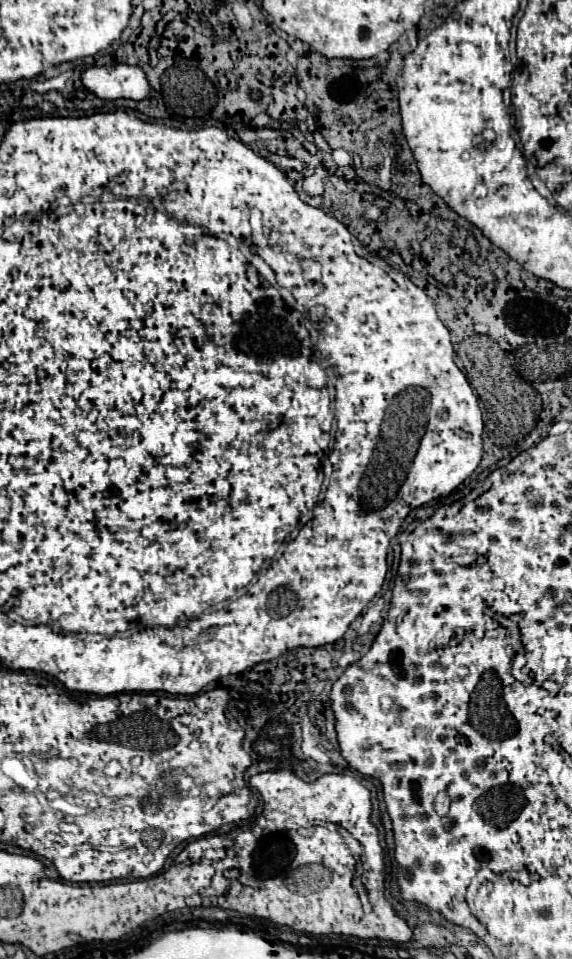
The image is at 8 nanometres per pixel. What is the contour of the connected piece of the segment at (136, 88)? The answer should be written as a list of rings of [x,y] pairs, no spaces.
[[[104,65],[82,71],[82,85],[100,99],[132,99],[140,101],[148,95],[150,85],[140,67]]]

